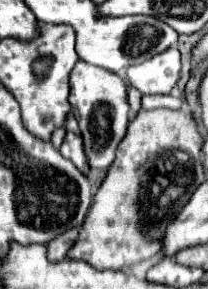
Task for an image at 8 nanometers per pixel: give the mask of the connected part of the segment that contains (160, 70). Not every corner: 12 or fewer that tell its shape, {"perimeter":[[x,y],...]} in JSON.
{"perimeter":[[168,48],[130,66],[142,94],[168,94],[180,78],[180,52]]}

